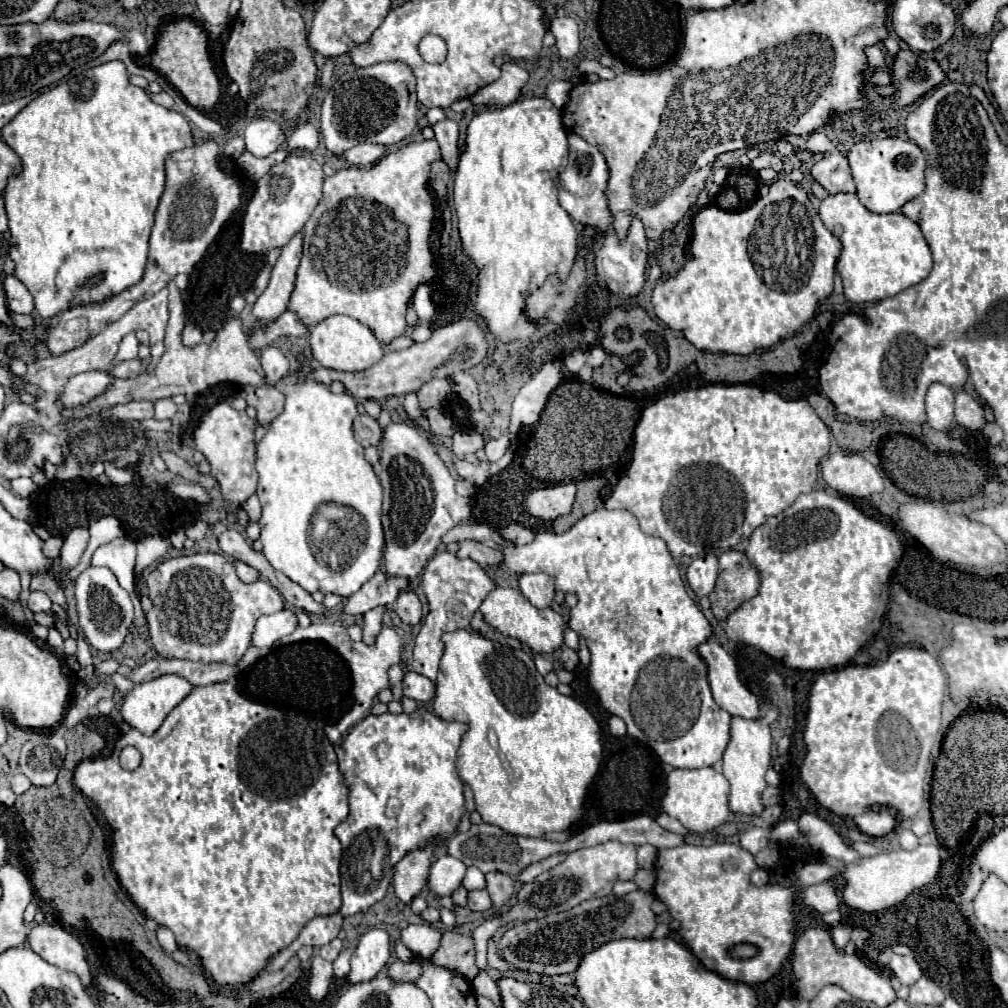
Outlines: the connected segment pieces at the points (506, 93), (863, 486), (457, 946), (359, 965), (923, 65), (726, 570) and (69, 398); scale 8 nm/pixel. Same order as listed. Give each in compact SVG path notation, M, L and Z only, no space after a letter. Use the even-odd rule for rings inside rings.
M507 62L501 66L501 78L481 88L475 96L471 96L471 102L485 106L513 104L519 98L519 92L523 84L527 84L527 80L529 80L527 70L519 68L515 62Z
M835 452L821 460L821 476L827 486L843 496L867 498L883 490L883 478L877 468L859 454Z
M445 928L441 944L437 952L431 956L431 960L447 968L453 968L463 976L474 976L476 951L473 939L465 932L455 932L451 928Z
M369 930L359 938L359 944L351 956L349 982L359 984L373 980L387 964L391 940L385 930Z
M909 48L897 54L891 74L893 74L893 84L901 86L897 92L899 106L915 102L919 96L941 84L945 78L937 62L925 58L923 54L911 52Z
M727 550L719 556L719 578L715 584L711 600L711 610L715 618L727 618L743 600L755 596L759 586L759 574L751 568L751 562L743 552Z
M91 370L91 372L83 372L79 376L73 376L65 386L61 404L65 408L87 404L87 402L95 400L97 396L101 396L105 390L109 390L113 380L115 380L113 374L107 370Z

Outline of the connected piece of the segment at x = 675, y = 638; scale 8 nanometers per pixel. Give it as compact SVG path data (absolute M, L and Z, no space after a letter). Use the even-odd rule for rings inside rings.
M599 508L599 510L591 512L591 514L587 514L585 518L581 518L569 532L563 532L563 534L541 532L541 534L537 534L535 536L535 544L539 544L539 566L533 566L533 572L547 572L551 578L555 578L557 588L561 592L565 592L565 594L567 592L575 592L579 596L577 606L568 615L568 625L577 634L583 634L587 646L589 646L589 652L591 652L589 684L597 692L601 706L607 712L623 718L625 724L627 724L627 734L637 738L637 740L641 740L641 742L645 742L647 746L651 746L657 752L657 756L665 764L669 764L673 768L707 768L707 766L713 766L715 762L719 762L723 758L723 752L725 752L727 744L729 744L729 718L731 718L731 714L723 710L723 716L721 716L721 706L715 704L715 700L711 696L711 690L709 690L707 666L703 664L703 660L695 652L695 648L703 640L707 640L711 636L711 626L705 620L705 616L699 610L699 606L687 594L687 590L683 586L683 580L681 580L681 574L679 574L679 568L677 568L675 560L671 558L671 554L667 552L665 542L661 538L647 536L645 532L641 532L639 526L637 526L637 520L629 512Z

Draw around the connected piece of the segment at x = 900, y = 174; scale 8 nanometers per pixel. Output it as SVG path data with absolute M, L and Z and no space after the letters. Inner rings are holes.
M877 138L877 140L861 140L855 142L847 160L853 172L853 180L857 184L857 196L865 208L871 212L897 212L901 206L915 196L925 192L925 156L923 150L911 142L901 138Z

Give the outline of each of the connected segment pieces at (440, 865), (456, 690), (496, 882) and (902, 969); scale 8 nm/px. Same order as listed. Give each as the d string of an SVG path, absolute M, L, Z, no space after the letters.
M443 854L433 862L427 886L439 896L449 896L457 886L461 886L463 876L465 876L465 864L449 854Z
M457 630L443 636L445 652L435 680L435 714L443 720L459 720L469 728L457 752L457 774L467 782L475 796L475 808L483 822L499 826L515 836L543 838L549 832L569 830L583 816L585 796L602 763L601 727L591 712L547 686L535 670L533 656L499 642L487 640L473 630Z
M487 872L487 892L495 906L507 902L513 896L513 878L505 872Z
M893 954L893 958L889 960L887 966L893 970L893 974L895 974L895 976L899 978L899 982L905 984L905 986L911 986L913 982L917 982L917 980L923 976L919 964L917 964L915 958L911 958L911 956L897 956L897 954Z

